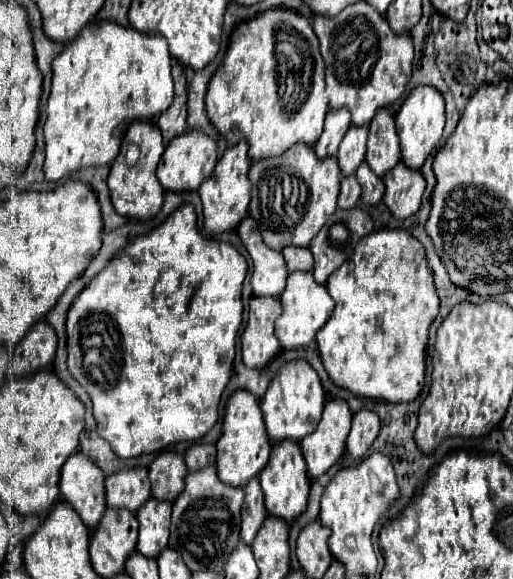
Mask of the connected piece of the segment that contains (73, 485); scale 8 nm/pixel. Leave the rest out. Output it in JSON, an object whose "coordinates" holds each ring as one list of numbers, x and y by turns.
{"coordinates":[[83,452,71,454,61,468,59,490,91,530,99,524,107,508,103,480,103,470,91,458,83,456]]}

